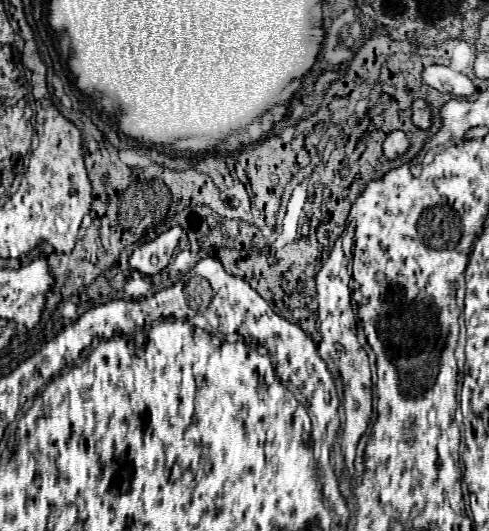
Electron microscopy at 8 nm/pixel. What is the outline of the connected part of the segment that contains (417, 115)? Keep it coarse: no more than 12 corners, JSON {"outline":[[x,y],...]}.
{"outline":[[424,99],[412,103],[412,123],[430,127],[430,109]]}

